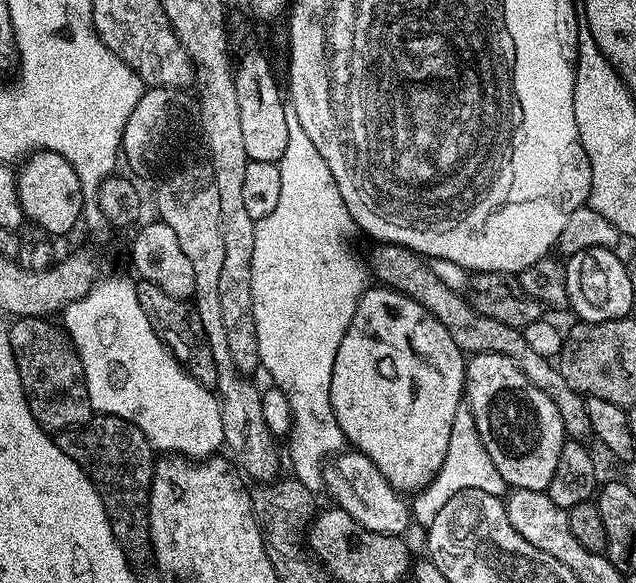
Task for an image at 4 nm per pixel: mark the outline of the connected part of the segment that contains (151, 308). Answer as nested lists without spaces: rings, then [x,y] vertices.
[[[143,279],[137,281],[136,298],[140,298],[140,307],[144,310],[144,314],[148,314],[148,322],[152,322],[152,330],[156,330],[166,349],[176,357],[183,370],[193,380],[200,382],[200,386],[211,390],[217,389],[216,362],[212,362],[212,346],[204,334],[204,326],[200,326],[200,318],[193,307],[187,301],[177,300],[164,294],[160,286]]]

